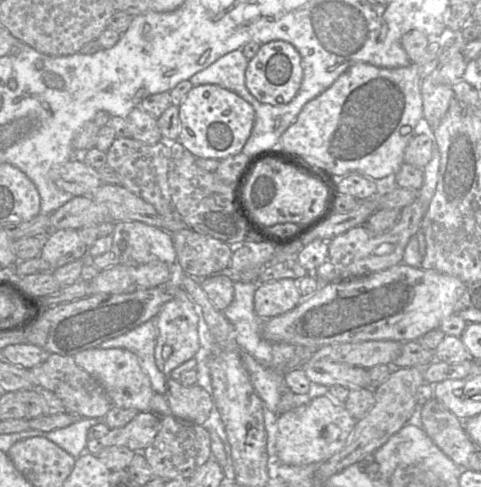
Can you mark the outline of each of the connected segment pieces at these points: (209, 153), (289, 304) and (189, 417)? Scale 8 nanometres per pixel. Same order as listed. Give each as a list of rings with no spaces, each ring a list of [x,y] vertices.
[[[216,84],[193,86],[178,108],[180,133],[177,140],[196,158],[222,160],[239,154],[255,119],[254,109],[247,101]]]
[[[294,279],[259,283],[254,294],[254,310],[260,318],[269,319],[292,310],[301,300]]]
[[[166,376],[166,399],[171,414],[186,423],[206,425],[213,406],[212,395],[204,388],[183,386]]]

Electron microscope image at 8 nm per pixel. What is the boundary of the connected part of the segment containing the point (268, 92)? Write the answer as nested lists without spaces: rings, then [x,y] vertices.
[[[282,40],[261,45],[256,55],[248,61],[245,71],[245,86],[248,91],[259,102],[273,106],[291,102],[301,87],[302,79],[300,53],[292,44]]]

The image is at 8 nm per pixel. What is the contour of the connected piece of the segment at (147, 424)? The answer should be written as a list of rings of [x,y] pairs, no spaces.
[[[152,411],[139,412],[128,424],[120,428],[109,429],[108,433],[99,439],[87,440],[86,450],[93,455],[97,455],[104,448],[110,446],[124,446],[135,452],[143,452],[150,445],[159,431],[161,417]]]

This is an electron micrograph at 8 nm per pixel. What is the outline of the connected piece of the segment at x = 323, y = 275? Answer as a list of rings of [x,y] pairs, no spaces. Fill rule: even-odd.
[[[416,198],[401,209],[399,221],[383,234],[372,233],[364,224],[353,227],[327,242],[326,261],[313,273],[308,274],[313,274],[319,282],[330,283],[362,277],[402,263],[405,247],[409,239],[420,229],[423,217],[424,208]]]

